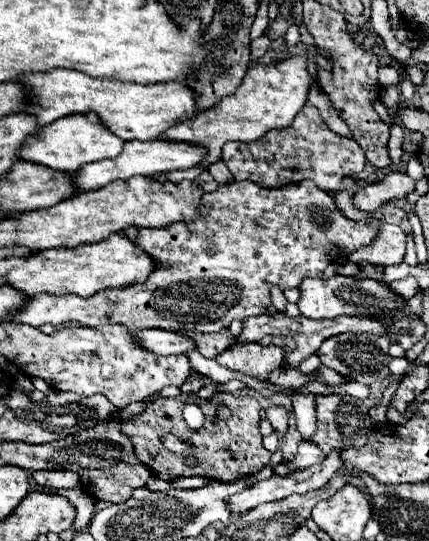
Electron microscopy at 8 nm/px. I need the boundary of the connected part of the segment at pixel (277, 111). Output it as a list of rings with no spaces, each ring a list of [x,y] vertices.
[[[287,58],[277,64],[259,64],[252,61],[247,74],[243,78],[243,84],[223,102],[219,102],[213,108],[207,108],[199,112],[195,118],[189,118],[185,122],[179,122],[167,130],[161,140],[169,142],[187,142],[187,144],[199,144],[207,148],[207,160],[205,166],[221,160],[221,148],[225,142],[237,140],[237,142],[253,142],[263,136],[263,132],[271,128],[285,128],[293,122],[295,114],[301,110],[301,106],[307,102],[311,76],[307,72],[307,58]]]

